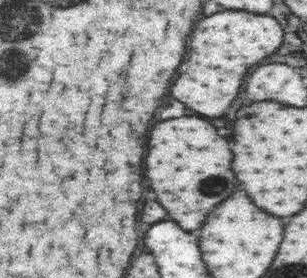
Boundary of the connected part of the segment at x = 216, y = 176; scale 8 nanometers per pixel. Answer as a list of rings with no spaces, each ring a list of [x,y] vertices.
[[[177,117],[161,121],[151,129],[145,155],[145,177],[171,219],[183,229],[193,231],[205,223],[207,213],[213,211],[217,203],[237,189],[231,161],[233,153],[227,139],[219,137],[211,123],[199,117]]]

